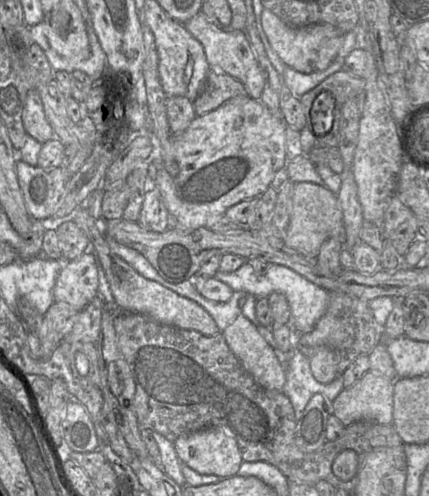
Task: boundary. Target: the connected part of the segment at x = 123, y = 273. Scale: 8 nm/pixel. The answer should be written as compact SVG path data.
M81 206L72 213L75 213L74 222L84 232L100 258L115 303L121 310L146 315L163 325L195 330L205 336L214 336L221 332L212 316L198 303L144 278L129 263L116 255L107 242L102 224L92 217L87 208Z

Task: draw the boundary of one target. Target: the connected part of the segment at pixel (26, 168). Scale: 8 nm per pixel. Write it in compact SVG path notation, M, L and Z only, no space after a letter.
M18 159L16 172L24 202L33 220L49 220L61 206L72 176L57 167L43 169Z

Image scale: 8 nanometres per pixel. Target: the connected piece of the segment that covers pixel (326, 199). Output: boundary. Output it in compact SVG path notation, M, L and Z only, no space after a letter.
M309 182L295 183L285 245L304 256L317 258L321 245L329 238L335 238L344 245L343 214L336 194L325 186Z

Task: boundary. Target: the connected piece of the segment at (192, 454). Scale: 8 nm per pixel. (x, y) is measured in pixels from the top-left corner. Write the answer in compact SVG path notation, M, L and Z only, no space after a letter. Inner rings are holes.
M214 426L183 435L174 442L180 461L200 474L229 478L243 462L237 440L226 426Z

